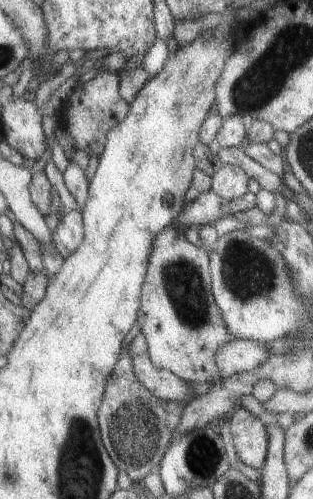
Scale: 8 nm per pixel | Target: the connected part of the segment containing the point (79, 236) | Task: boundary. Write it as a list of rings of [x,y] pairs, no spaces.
[[[69,210],[65,212],[53,231],[54,244],[58,253],[62,253],[64,257],[70,257],[84,243],[86,232],[83,211]]]

